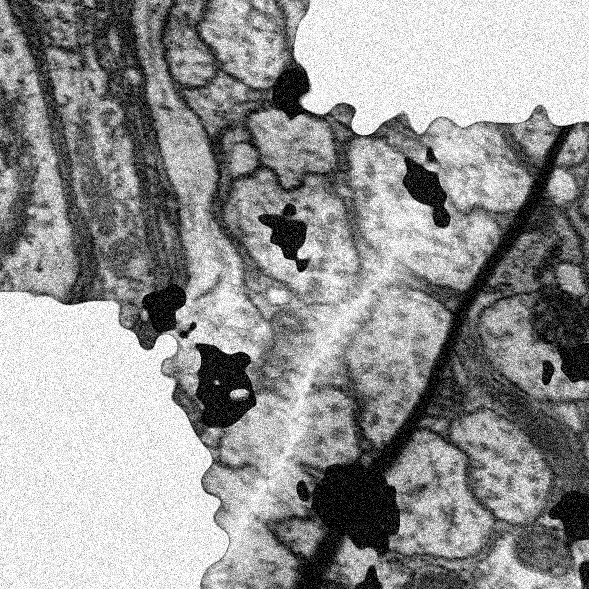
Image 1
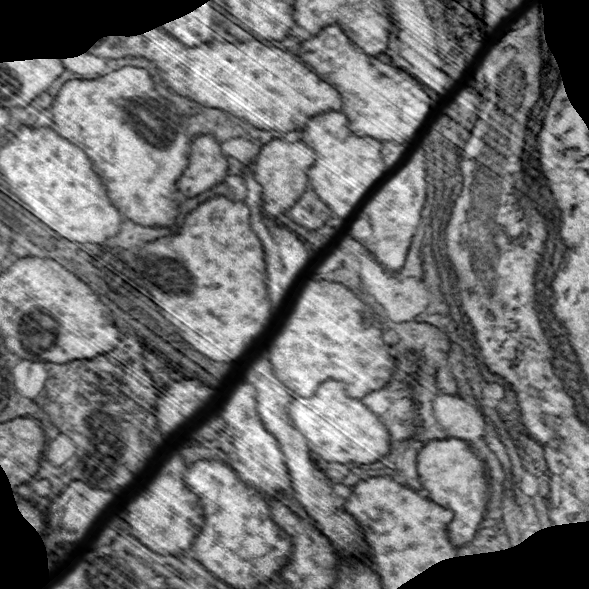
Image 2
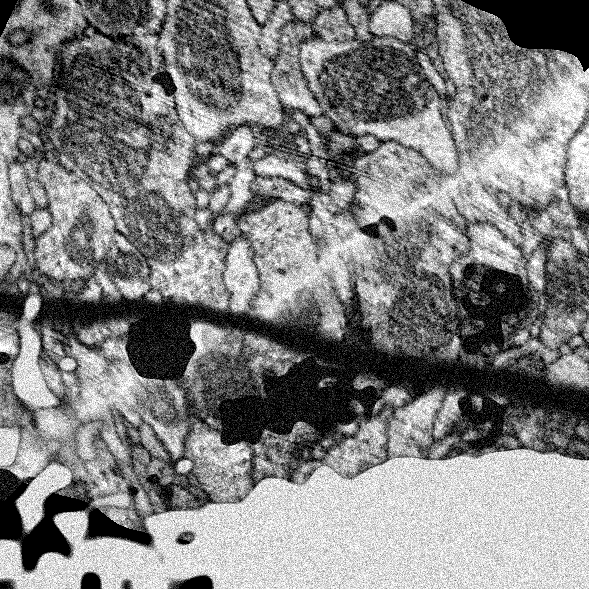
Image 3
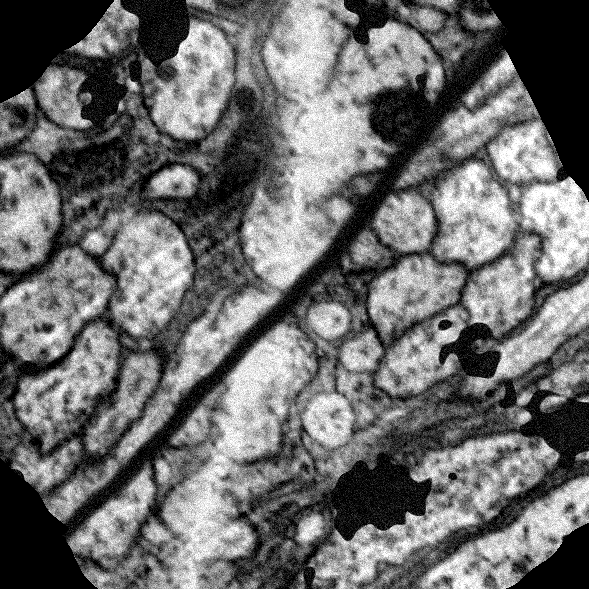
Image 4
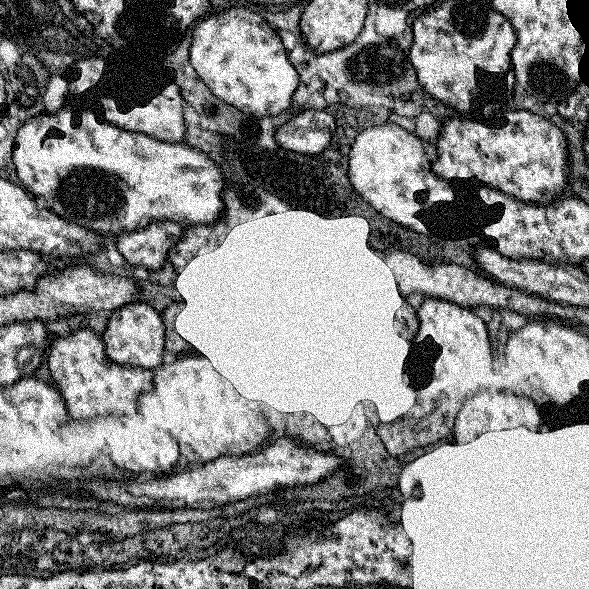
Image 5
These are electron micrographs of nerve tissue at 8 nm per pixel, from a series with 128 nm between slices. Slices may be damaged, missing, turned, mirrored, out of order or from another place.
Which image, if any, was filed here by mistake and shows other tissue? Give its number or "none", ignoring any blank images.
3

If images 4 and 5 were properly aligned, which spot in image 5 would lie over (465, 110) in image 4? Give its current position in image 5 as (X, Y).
(21, 283)

